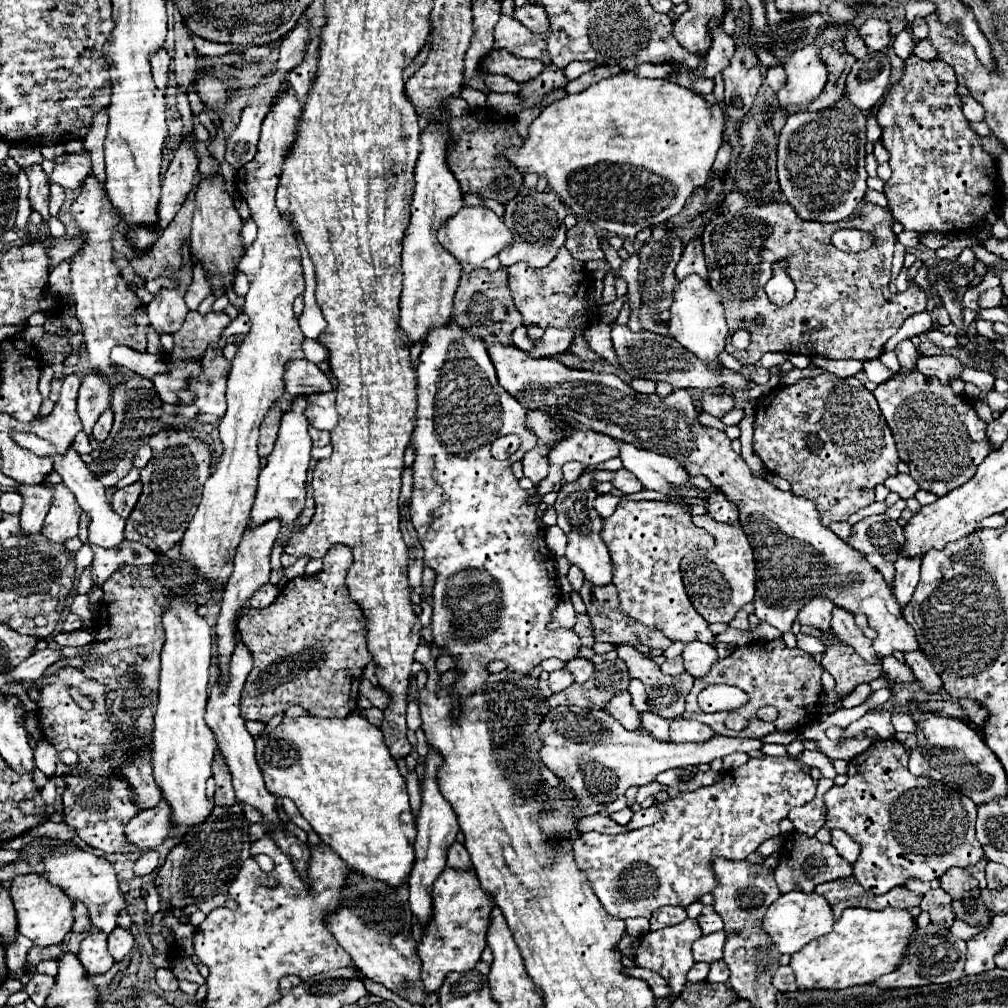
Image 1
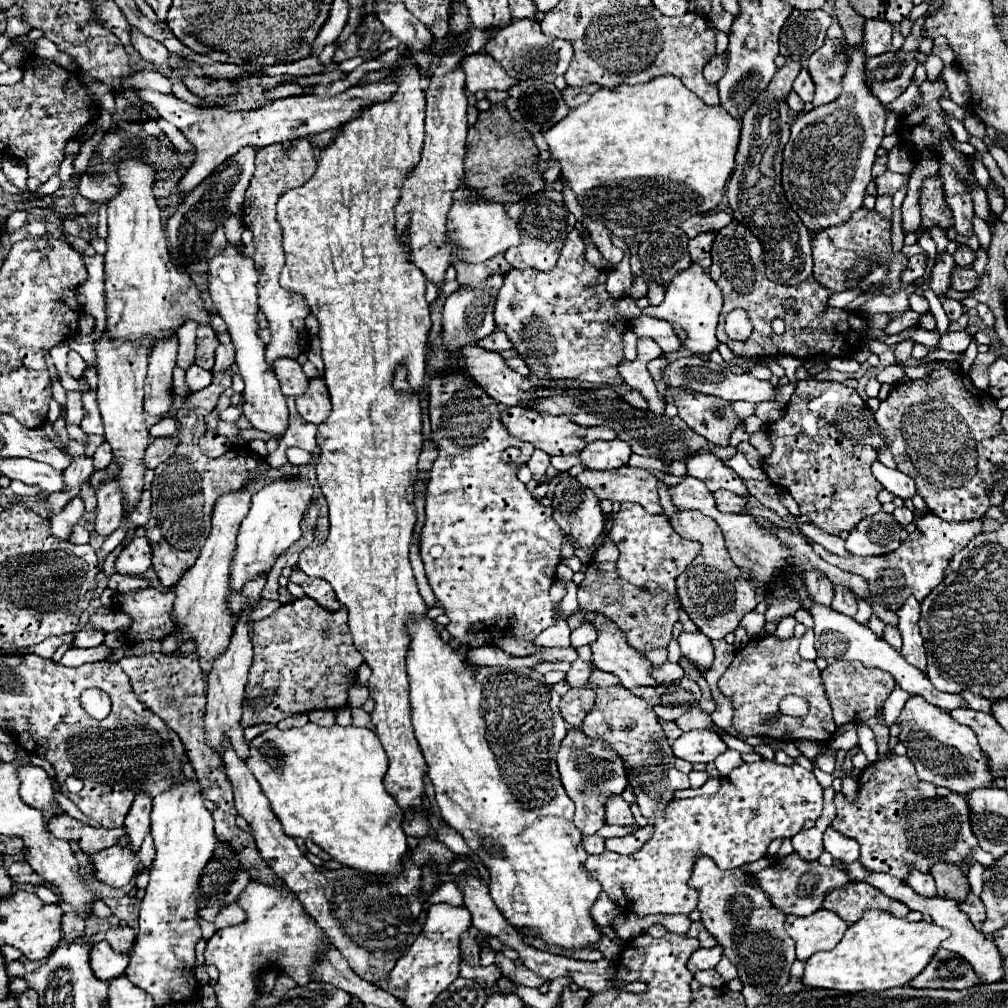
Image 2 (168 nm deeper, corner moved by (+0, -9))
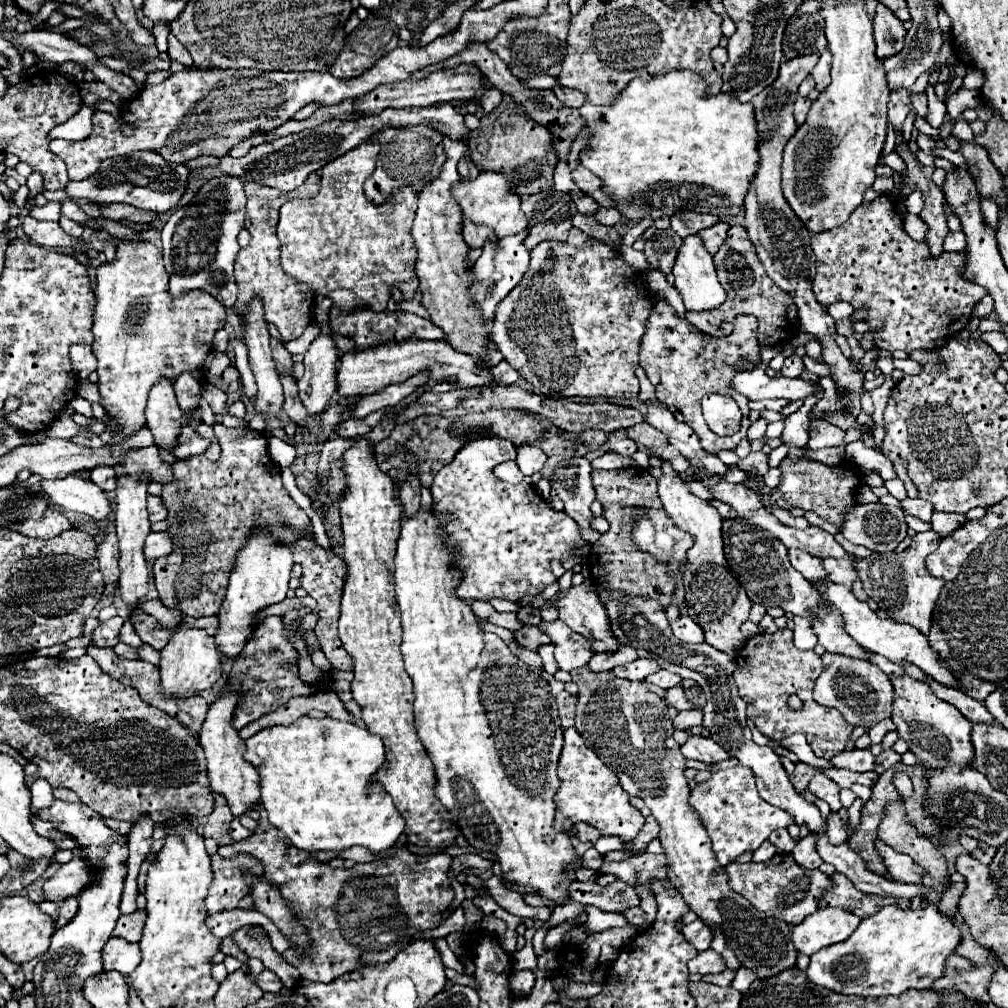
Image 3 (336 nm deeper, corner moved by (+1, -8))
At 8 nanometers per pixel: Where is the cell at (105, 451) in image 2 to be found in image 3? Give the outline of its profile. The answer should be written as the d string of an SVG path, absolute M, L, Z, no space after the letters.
M99 464L91 470L91 480L105 492L115 490L115 470L107 464Z

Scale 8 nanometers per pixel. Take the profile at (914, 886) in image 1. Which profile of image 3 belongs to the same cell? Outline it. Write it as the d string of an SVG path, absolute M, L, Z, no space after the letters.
M877 840L877 850L883 856L883 860L887 862L889 874L895 880L901 880L901 882L917 882L919 884L925 878L925 870L919 868L919 864L913 864L913 860L907 854L895 852L891 846L883 844L881 840Z

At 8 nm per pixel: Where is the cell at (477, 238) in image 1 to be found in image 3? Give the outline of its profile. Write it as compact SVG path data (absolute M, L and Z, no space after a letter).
M481 172L473 182L461 182L453 188L453 198L459 202L461 212L477 226L487 226L497 238L519 234L527 228L527 218L521 210L521 200L511 192L511 178L499 172Z

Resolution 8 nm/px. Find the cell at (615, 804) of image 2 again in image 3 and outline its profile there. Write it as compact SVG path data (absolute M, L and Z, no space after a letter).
M575 728L565 730L565 744L559 760L559 778L561 788L555 794L557 828L561 828L561 822L567 818L573 824L587 822L595 826L603 836L619 836L627 842L639 834L645 818L637 808L629 804L629 794L619 786L615 772L605 766L591 748L585 746L585 740Z

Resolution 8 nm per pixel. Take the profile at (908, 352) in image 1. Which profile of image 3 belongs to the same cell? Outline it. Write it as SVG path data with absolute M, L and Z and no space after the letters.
M887 194L877 196L877 200L869 204L863 202L843 226L813 234L811 248L817 256L817 274L813 280L815 298L825 306L839 300L849 302L853 308L867 306L869 316L865 320L871 324L871 330L879 328L877 346L881 350L905 350L907 354L913 350L929 350L937 338L949 338L963 330L971 318L973 306L987 294L983 286L963 276L965 254L943 252L943 256L933 258L927 252L927 244L909 238L909 234L903 232L903 222L895 212L895 204L887 200Z

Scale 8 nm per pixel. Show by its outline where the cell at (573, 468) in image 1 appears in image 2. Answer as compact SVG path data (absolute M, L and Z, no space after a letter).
M618 467L612 471L592 471L586 469L576 477L584 487L592 489L598 499L618 501L618 503L638 503L652 515L662 515L664 509L658 501L658 479L646 469Z

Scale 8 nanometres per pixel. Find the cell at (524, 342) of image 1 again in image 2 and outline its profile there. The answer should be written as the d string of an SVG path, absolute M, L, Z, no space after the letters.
M500 331L490 333L488 337L480 339L476 345L478 345L478 347L484 347L484 349L488 349L488 351L504 351L504 349L512 349L512 343L510 343L508 337L506 337L504 333L500 333Z

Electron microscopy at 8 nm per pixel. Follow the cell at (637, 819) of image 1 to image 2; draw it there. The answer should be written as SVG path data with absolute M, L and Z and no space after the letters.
M636 829L634 833L626 835L626 837L616 837L616 839L606 839L606 849L608 851L616 851L620 855L626 853L636 853L636 849L640 845L644 845L644 829Z

